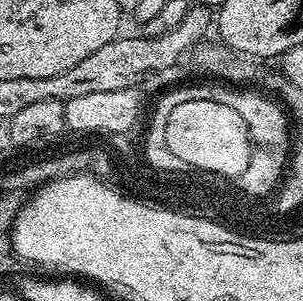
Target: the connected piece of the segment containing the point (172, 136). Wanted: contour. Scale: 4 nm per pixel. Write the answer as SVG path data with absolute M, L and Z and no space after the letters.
M193 98L184 104L176 104L176 108L172 108L172 116L168 116L165 139L173 155L180 157L185 163L194 166L196 169L221 175L224 179L234 180L248 168L252 151L248 128L233 108L220 104L217 98Z

